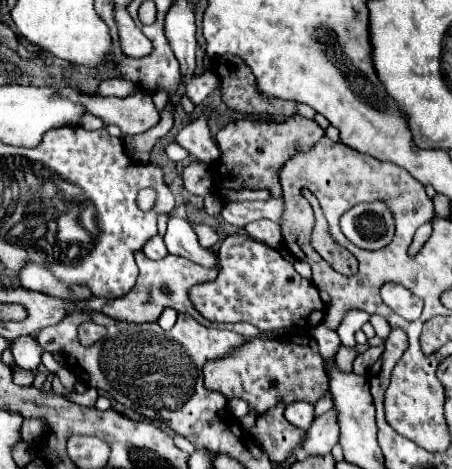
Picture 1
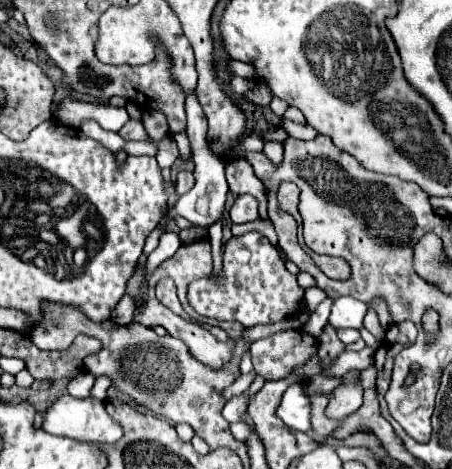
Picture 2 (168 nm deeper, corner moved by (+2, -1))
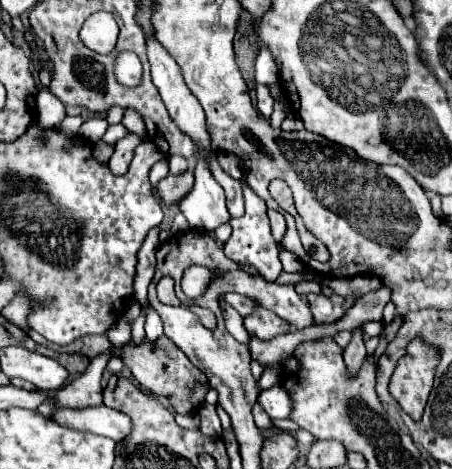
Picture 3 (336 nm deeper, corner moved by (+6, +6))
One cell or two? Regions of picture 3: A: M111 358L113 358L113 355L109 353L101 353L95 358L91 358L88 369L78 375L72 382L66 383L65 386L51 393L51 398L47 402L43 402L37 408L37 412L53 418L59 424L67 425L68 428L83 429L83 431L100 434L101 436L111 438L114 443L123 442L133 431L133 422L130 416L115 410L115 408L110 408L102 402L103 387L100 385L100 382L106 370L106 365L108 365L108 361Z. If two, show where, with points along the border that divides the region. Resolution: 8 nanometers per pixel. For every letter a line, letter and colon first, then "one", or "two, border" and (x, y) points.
A: two, border (102, 402), (100, 405), (87, 407), (58, 407), (52, 413), (52, 417)

